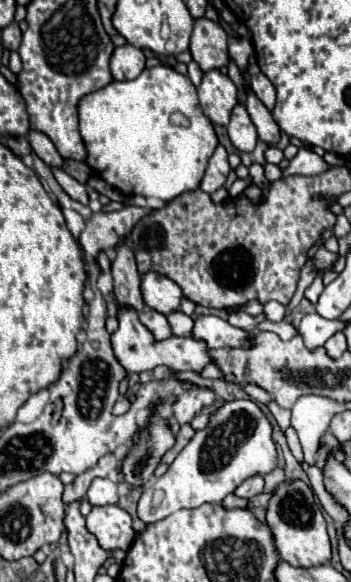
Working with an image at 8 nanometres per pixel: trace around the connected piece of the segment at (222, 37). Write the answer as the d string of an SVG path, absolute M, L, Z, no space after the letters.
M207 17L195 19L195 27L191 33L191 55L201 65L203 71L221 69L227 65L227 33L217 21L209 21Z

